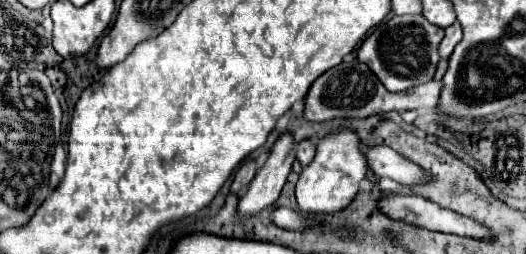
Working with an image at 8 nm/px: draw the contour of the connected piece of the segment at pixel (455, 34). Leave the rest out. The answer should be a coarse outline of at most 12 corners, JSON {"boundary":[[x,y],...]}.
{"boundary":[[459,21],[445,29],[439,55],[449,59],[461,41]]}

